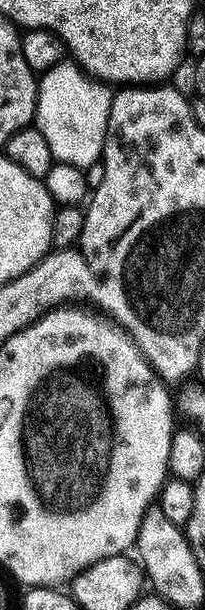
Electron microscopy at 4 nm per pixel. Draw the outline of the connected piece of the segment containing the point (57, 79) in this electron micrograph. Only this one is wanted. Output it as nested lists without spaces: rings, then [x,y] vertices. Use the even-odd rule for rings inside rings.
[[[66,61],[44,71],[37,84],[35,125],[43,133],[44,139],[47,140],[47,146],[51,149],[56,162],[89,169],[93,162],[94,166],[104,156],[107,121],[111,117],[113,97],[114,92],[106,84],[82,71],[76,62]]]

